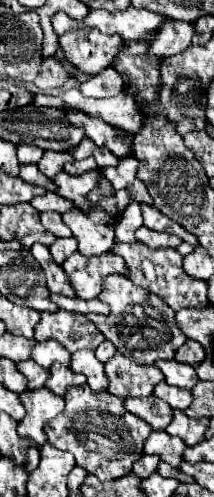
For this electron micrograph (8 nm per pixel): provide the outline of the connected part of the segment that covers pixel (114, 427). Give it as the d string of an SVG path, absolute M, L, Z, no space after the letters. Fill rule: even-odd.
M81 385L67 389L65 409L47 423L45 433L47 439L57 449L69 451L75 457L77 467L85 469L87 473L93 473L95 477L99 477L99 481L111 481L131 473L133 463L143 455L143 443L149 437L151 427L143 423L143 419L139 419L137 415L125 411L123 399L119 399L117 395L111 395L109 391L95 393L87 385ZM77 395L89 395L89 397L77 397Z

